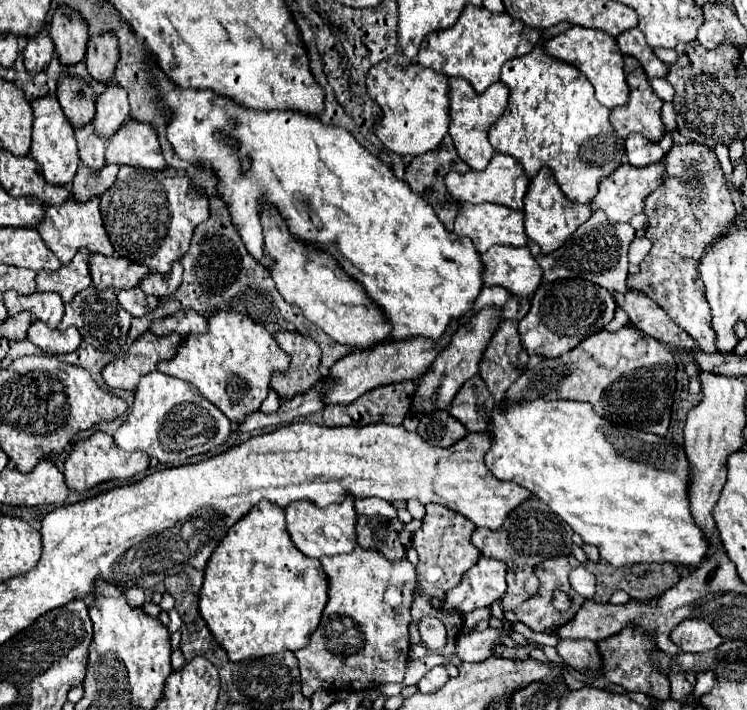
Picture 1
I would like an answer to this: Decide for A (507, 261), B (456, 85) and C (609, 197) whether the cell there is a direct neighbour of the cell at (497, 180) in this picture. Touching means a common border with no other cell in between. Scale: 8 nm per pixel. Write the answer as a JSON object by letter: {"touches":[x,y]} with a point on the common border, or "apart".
{"A":"apart","B":{"touches":[484,168]},"C":"apart"}

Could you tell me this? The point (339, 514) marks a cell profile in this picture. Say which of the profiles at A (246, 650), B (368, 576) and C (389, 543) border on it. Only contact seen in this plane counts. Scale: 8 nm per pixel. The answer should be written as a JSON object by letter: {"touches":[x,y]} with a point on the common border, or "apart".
{"A":{"touches":[292,540]},"B":{"touches":[340,553]},"C":{"touches":[355,529]}}

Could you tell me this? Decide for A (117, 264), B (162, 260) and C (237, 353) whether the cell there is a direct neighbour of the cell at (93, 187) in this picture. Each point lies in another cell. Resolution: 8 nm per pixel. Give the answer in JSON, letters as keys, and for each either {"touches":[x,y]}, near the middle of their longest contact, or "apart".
{"A":"apart","B":{"touches":[112,182]},"C":"apart"}

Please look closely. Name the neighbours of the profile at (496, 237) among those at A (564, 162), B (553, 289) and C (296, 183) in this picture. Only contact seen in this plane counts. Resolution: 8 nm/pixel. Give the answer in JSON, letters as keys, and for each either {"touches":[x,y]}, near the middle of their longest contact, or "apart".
{"A":"apart","B":"apart","C":{"touches":[468,237]}}

